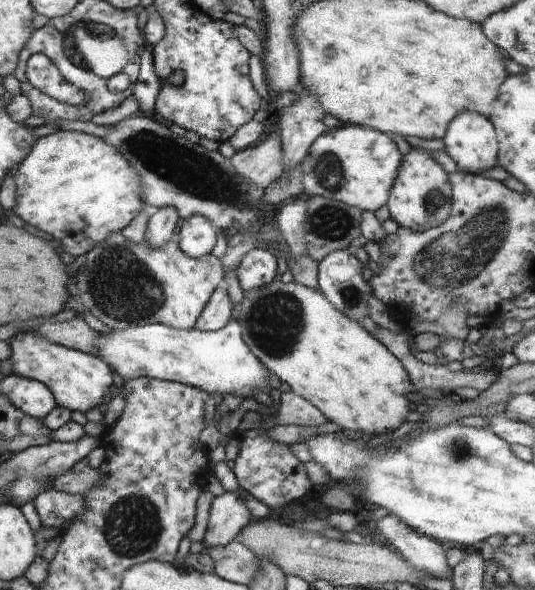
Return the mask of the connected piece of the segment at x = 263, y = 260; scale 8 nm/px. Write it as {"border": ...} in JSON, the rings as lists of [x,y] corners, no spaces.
{"border":[[[254,248],[246,252],[236,269],[242,291],[254,291],[270,285],[276,273],[281,271],[282,265],[273,252]]]}

